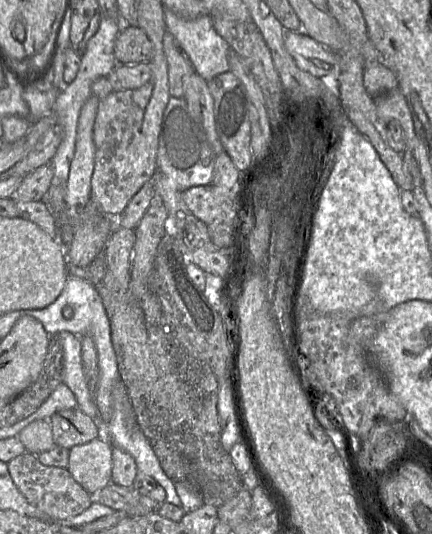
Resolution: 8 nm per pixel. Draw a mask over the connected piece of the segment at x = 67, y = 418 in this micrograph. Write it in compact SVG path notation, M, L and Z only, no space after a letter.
M79 408L60 410L50 422L55 445L69 450L100 437L95 422Z

